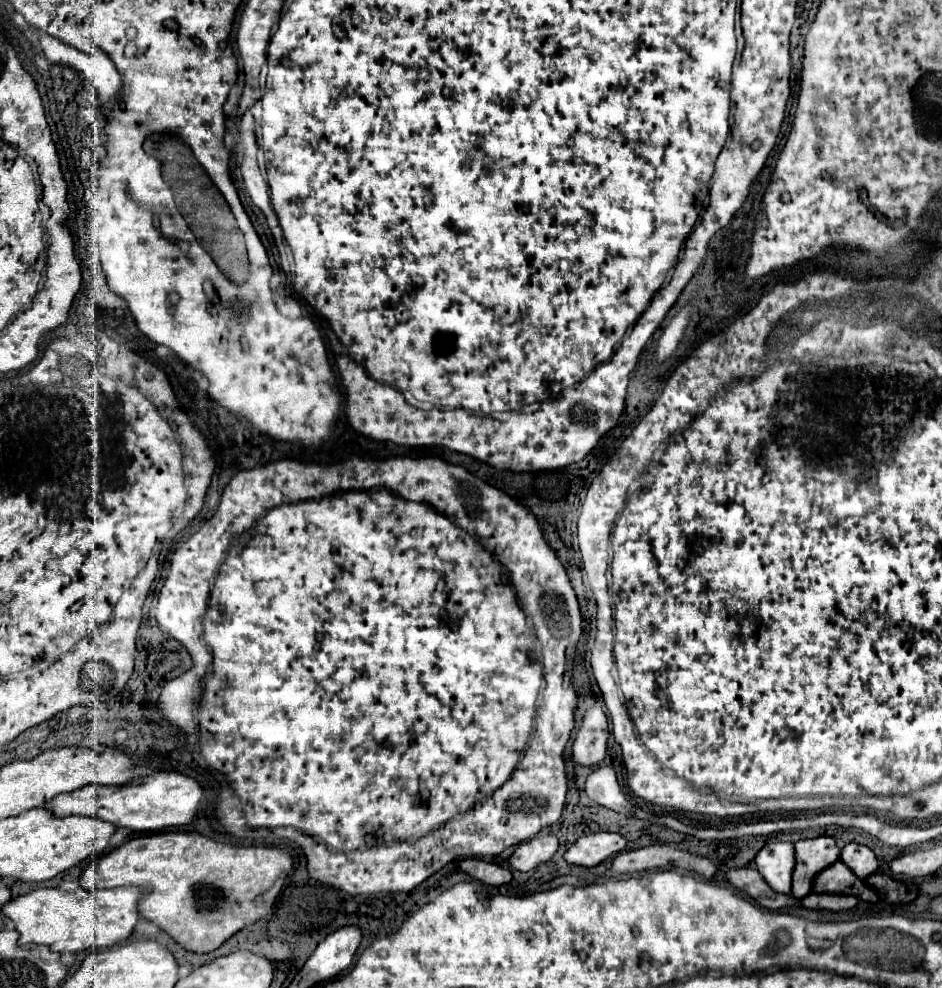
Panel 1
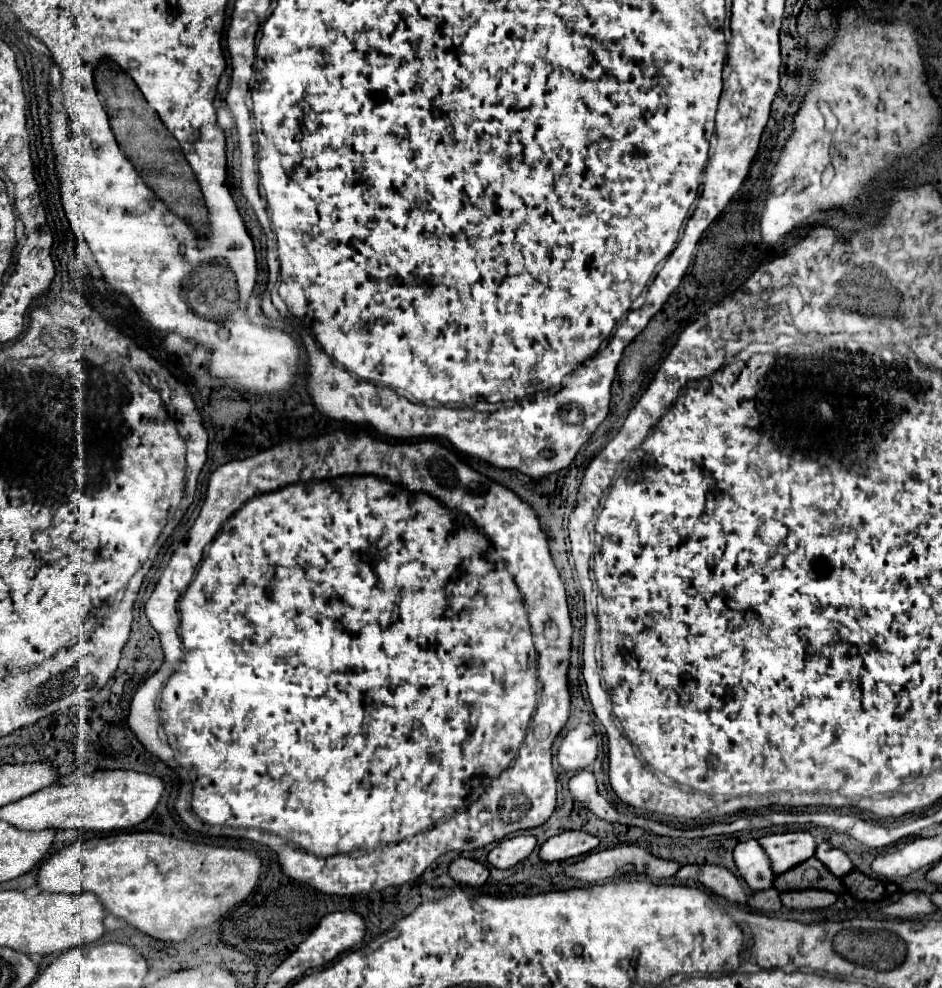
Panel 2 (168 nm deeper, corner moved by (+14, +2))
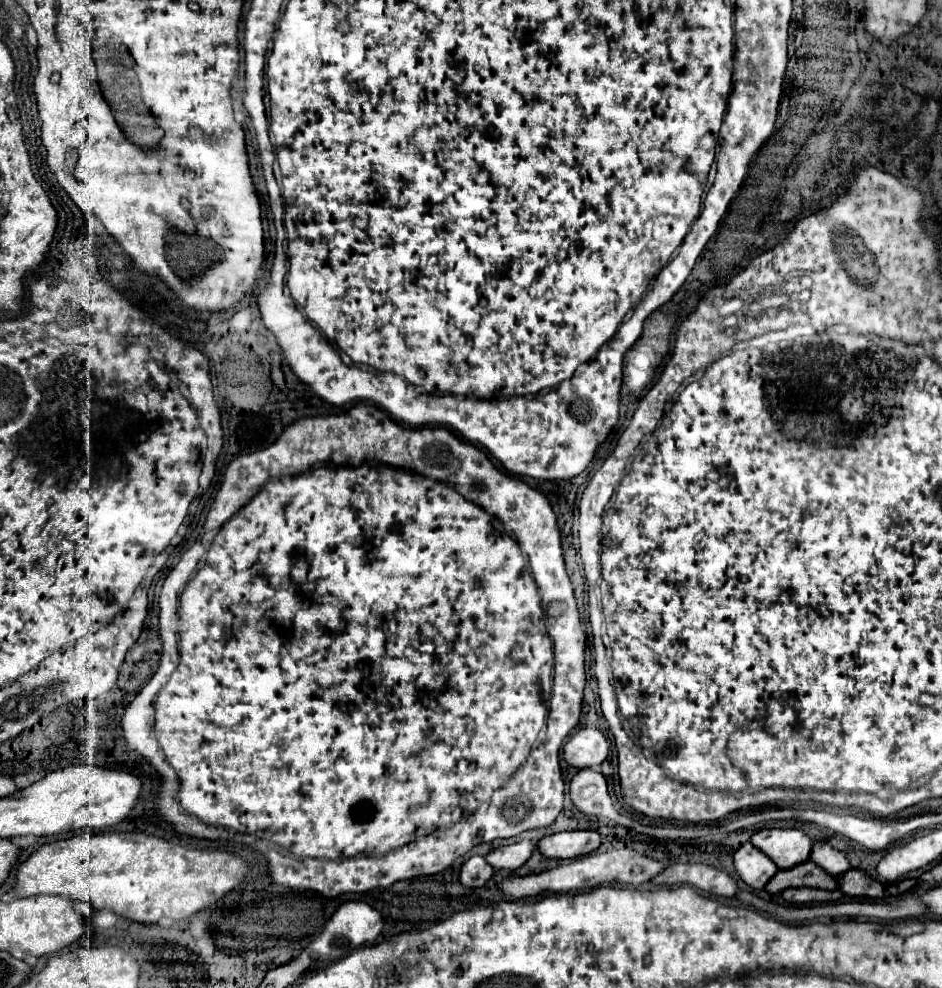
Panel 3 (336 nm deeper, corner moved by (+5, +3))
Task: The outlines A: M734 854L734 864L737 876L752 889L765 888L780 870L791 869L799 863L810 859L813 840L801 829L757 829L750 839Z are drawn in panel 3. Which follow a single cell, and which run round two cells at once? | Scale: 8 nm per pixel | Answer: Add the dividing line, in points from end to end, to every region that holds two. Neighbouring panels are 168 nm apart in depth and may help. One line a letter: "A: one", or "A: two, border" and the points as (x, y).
A: two, border (749, 842), (756, 846), (780, 869)

